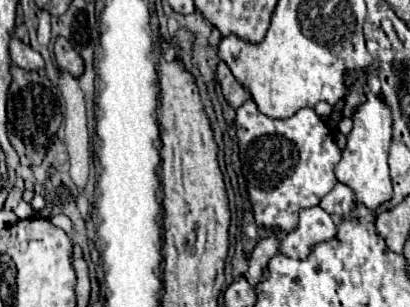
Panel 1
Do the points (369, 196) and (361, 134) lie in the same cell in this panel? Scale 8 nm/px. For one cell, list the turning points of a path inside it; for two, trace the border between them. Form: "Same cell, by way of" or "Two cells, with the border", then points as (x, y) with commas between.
Same cell, by way of (369, 193), (365, 160), (355, 140)

